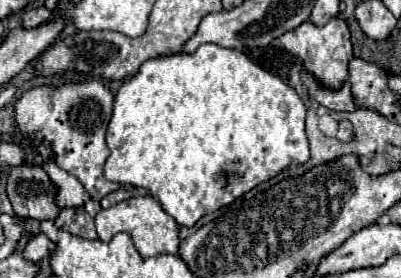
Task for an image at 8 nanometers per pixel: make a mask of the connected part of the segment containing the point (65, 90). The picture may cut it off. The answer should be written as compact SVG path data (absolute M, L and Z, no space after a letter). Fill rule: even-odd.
M98 80L78 86L64 84L60 88L40 86L22 94L16 102L16 122L22 134L48 140L56 154L54 162L68 174L76 176L94 200L102 200L106 194L120 188L120 184L104 178L104 162L110 156L104 136L112 114L112 104L112 92Z

